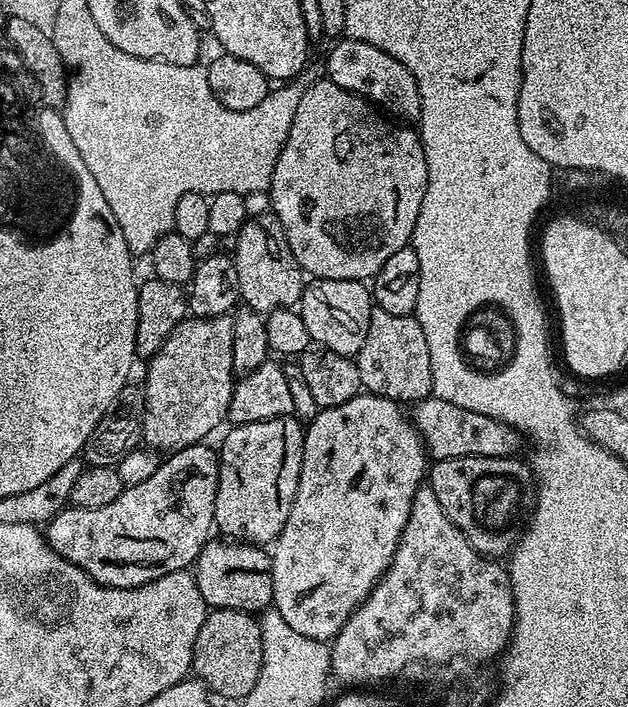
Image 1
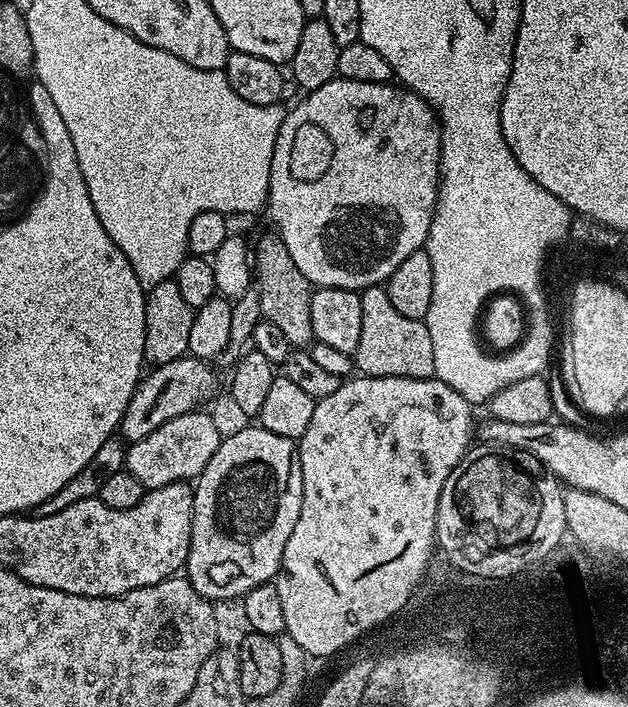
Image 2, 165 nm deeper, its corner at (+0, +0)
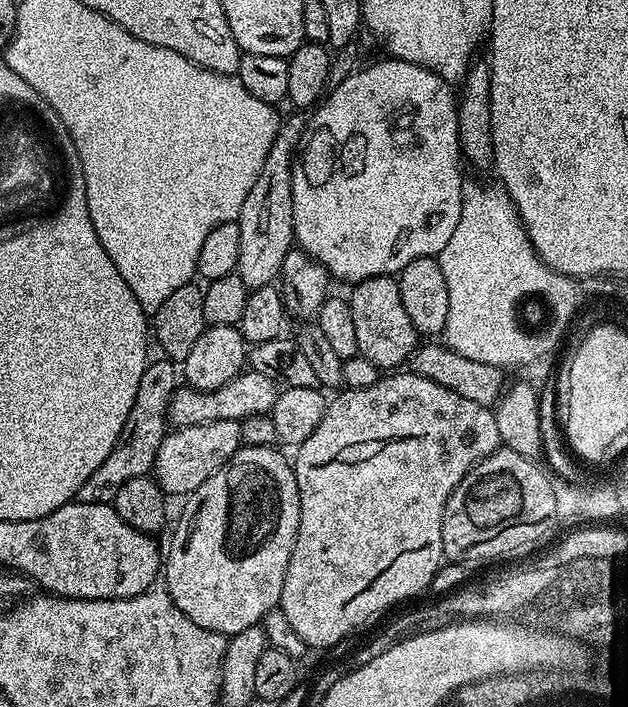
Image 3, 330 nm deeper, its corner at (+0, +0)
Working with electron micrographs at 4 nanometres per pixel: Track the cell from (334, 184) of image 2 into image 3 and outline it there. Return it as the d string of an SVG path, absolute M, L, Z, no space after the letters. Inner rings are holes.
M383 59L377 64L368 64L365 68L357 67L341 84L335 85L321 99L318 107L311 113L313 116L307 117L304 137L300 139L292 162L292 197L294 198L292 235L295 243L299 251L305 252L310 259L321 264L333 281L349 280L349 285L352 286L366 278L399 274L403 268L410 266L410 262L414 262L414 258L439 257L446 242L450 242L450 234L454 234L454 226L458 226L464 201L466 180L465 177L460 177L462 157L458 132L458 96L453 85L428 68L401 60Z

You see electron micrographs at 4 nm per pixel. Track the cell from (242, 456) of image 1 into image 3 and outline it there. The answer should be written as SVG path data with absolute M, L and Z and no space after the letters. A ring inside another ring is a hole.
M266 445L242 446L230 458L222 470L215 472L198 490L194 490L183 501L184 513L180 516L180 521L176 524L176 529L172 532L172 541L166 544L166 555L162 560L162 580L165 580L168 597L190 618L190 622L198 622L206 630L214 630L226 638L231 638L246 630L250 626L260 624L264 616L270 609L277 607L282 594L282 582L286 582L286 570L290 566L290 554L294 550L294 542L298 534L298 522L300 521L300 499L298 498L298 482L296 481L296 469L288 460L279 452L281 449L276 446L268 447Z

